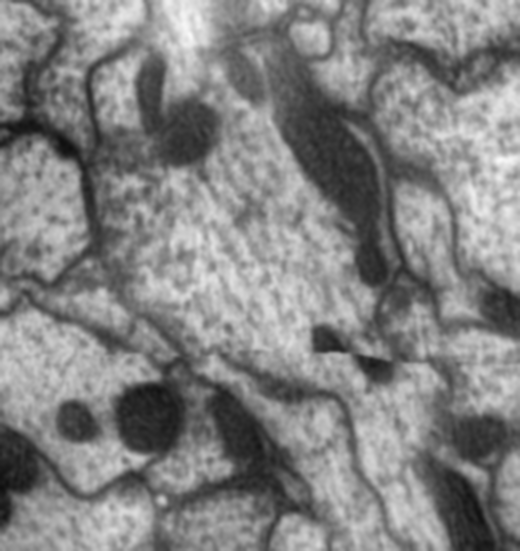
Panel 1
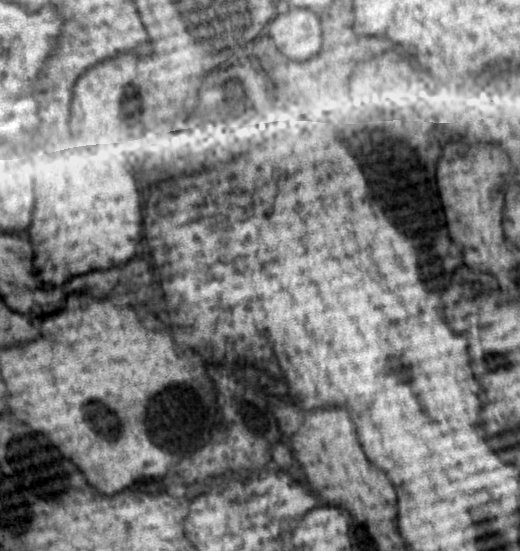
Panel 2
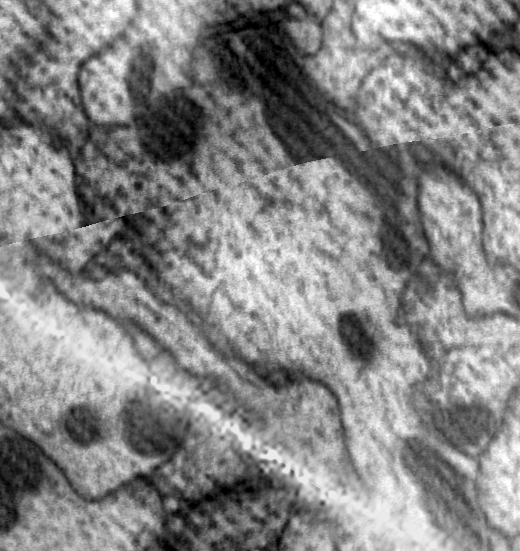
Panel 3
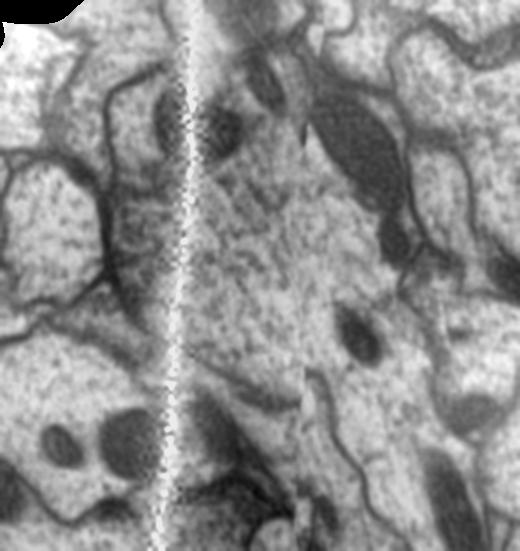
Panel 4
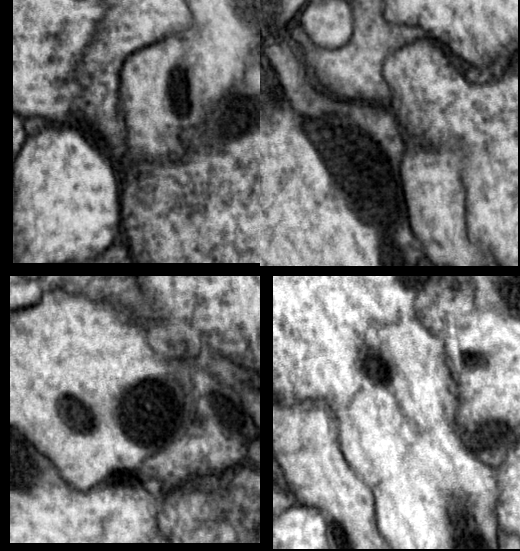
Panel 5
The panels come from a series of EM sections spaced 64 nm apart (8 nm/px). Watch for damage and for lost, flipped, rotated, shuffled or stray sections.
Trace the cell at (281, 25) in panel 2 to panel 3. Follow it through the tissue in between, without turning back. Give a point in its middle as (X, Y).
(305, 35)

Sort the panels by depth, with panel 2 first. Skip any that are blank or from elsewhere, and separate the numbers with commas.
2, 5, 4, 1, 3

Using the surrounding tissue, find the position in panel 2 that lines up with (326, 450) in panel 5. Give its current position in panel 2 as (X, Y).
(348, 450)

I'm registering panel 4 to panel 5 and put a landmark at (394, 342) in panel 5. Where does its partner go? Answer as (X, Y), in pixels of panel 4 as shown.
(384, 321)

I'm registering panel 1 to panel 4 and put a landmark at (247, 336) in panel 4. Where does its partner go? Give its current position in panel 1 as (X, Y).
(229, 332)

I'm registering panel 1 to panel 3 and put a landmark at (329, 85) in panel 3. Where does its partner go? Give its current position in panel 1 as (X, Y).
(338, 89)

